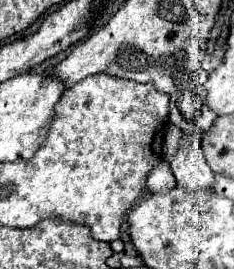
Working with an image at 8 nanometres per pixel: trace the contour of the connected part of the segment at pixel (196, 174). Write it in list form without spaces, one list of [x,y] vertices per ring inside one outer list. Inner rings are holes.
[[[201,133],[183,137],[181,149],[171,161],[171,171],[177,179],[177,185],[183,187],[189,195],[201,189],[207,189],[207,191],[213,189],[215,175],[205,161],[205,155],[201,149]]]

